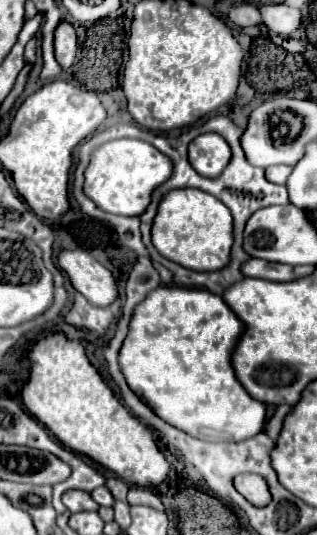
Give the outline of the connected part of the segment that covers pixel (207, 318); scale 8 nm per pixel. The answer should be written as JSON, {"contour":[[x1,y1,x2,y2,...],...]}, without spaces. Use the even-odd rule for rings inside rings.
{"contour":[[158,287,134,309,130,333,120,349,120,367,130,389,166,423,202,441,240,443,258,435,266,421,266,405,246,393,232,367,232,353,242,333,242,321,220,295,206,289]]}

